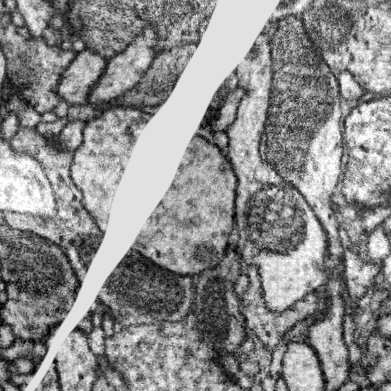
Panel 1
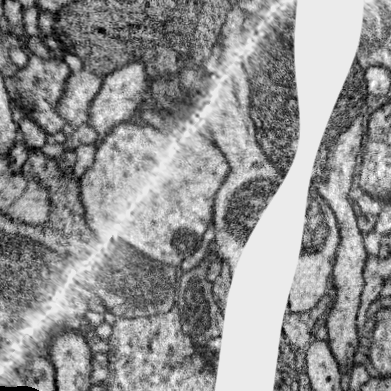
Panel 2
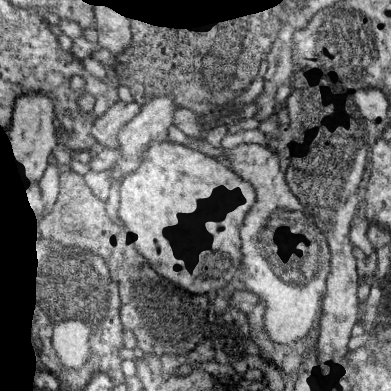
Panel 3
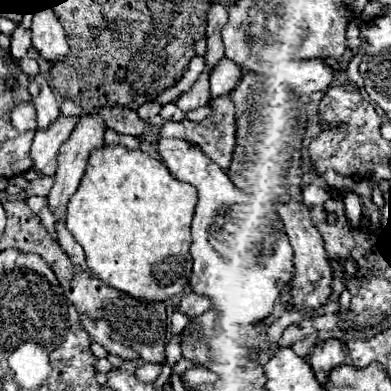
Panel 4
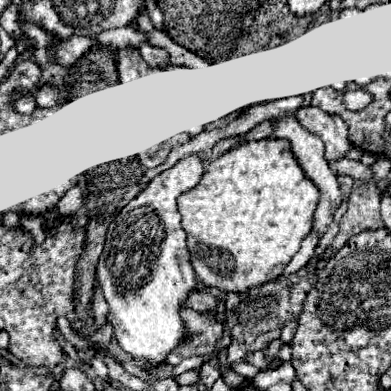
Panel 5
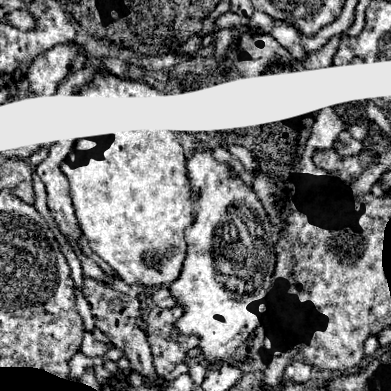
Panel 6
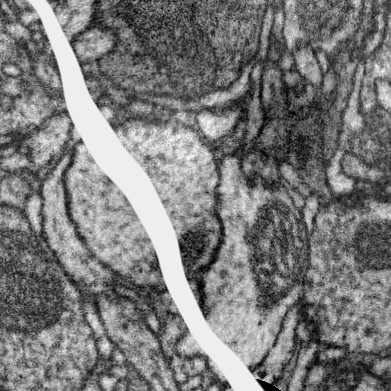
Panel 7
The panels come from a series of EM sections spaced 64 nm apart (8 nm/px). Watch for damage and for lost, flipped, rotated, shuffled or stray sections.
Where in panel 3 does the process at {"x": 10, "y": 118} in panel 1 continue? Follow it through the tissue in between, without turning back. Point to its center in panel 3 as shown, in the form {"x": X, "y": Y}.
{"x": 50, "y": 185}

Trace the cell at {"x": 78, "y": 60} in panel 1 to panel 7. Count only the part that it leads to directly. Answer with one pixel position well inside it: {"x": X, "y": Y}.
{"x": 44, "y": 143}

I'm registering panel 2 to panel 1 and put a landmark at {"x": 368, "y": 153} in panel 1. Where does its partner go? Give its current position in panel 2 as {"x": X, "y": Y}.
{"x": 389, "y": 150}

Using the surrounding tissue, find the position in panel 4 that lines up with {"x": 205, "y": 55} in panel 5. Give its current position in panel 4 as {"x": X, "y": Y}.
{"x": 150, "y": 100}

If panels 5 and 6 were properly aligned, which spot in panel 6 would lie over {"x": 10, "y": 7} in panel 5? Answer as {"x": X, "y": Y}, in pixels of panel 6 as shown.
{"x": 369, "y": 13}

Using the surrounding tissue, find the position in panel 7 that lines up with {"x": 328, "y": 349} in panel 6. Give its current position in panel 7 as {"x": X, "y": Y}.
{"x": 360, "y": 331}

